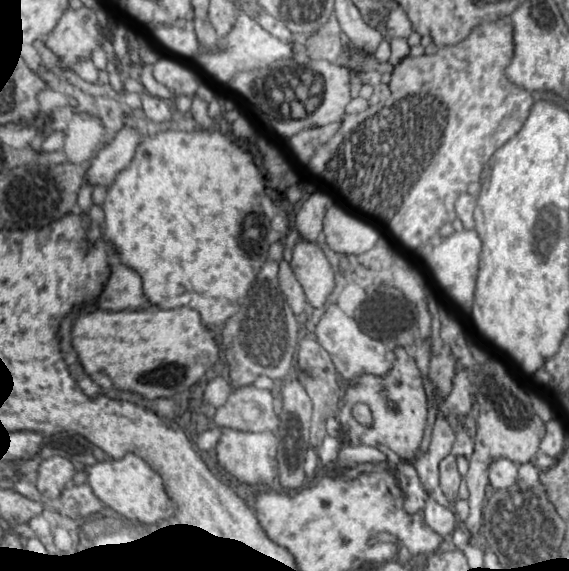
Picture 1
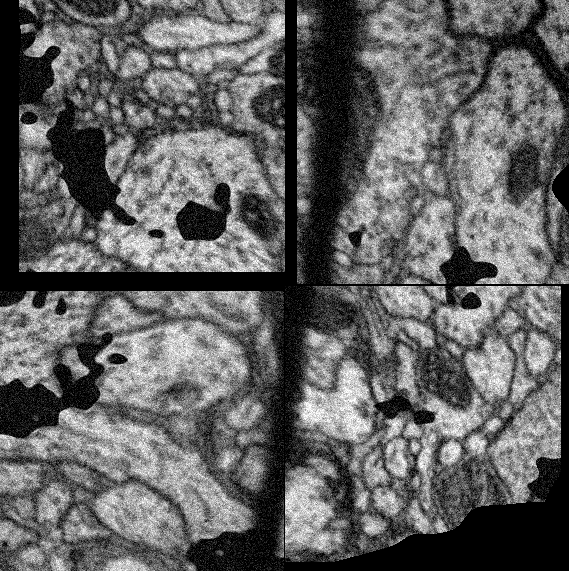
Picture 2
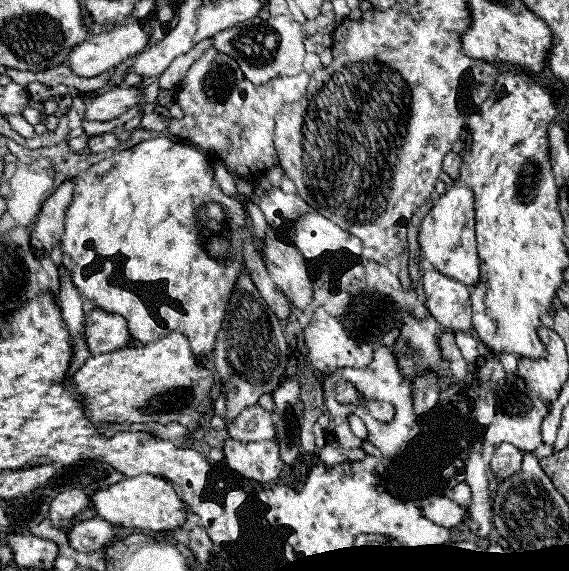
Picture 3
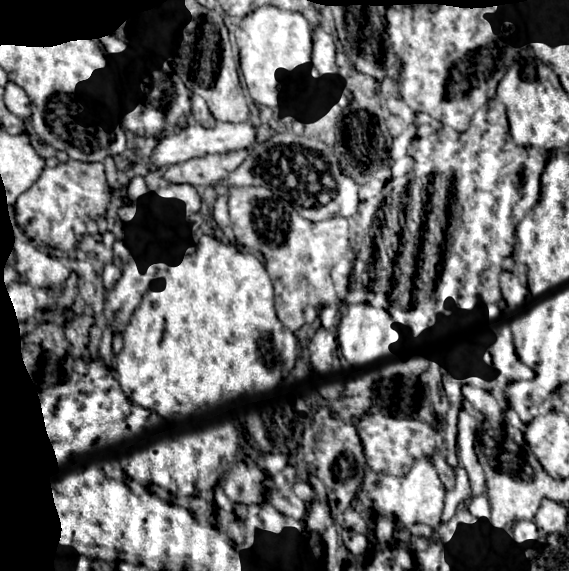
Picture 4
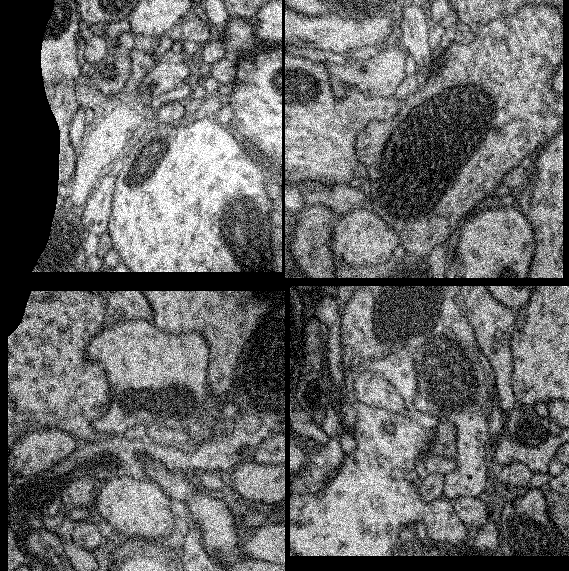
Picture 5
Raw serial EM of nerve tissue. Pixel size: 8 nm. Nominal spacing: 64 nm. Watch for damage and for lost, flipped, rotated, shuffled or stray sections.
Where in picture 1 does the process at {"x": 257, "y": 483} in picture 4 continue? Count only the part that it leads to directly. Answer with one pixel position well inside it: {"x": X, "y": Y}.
{"x": 218, "y": 392}

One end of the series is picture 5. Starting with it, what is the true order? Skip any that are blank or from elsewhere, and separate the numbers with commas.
5, 3, 1, 2, 4

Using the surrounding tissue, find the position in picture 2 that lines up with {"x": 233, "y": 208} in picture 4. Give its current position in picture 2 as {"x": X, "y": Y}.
{"x": 237, "y": 95}

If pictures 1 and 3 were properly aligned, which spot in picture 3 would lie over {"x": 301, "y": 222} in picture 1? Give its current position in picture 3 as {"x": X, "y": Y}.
{"x": 269, "y": 222}

